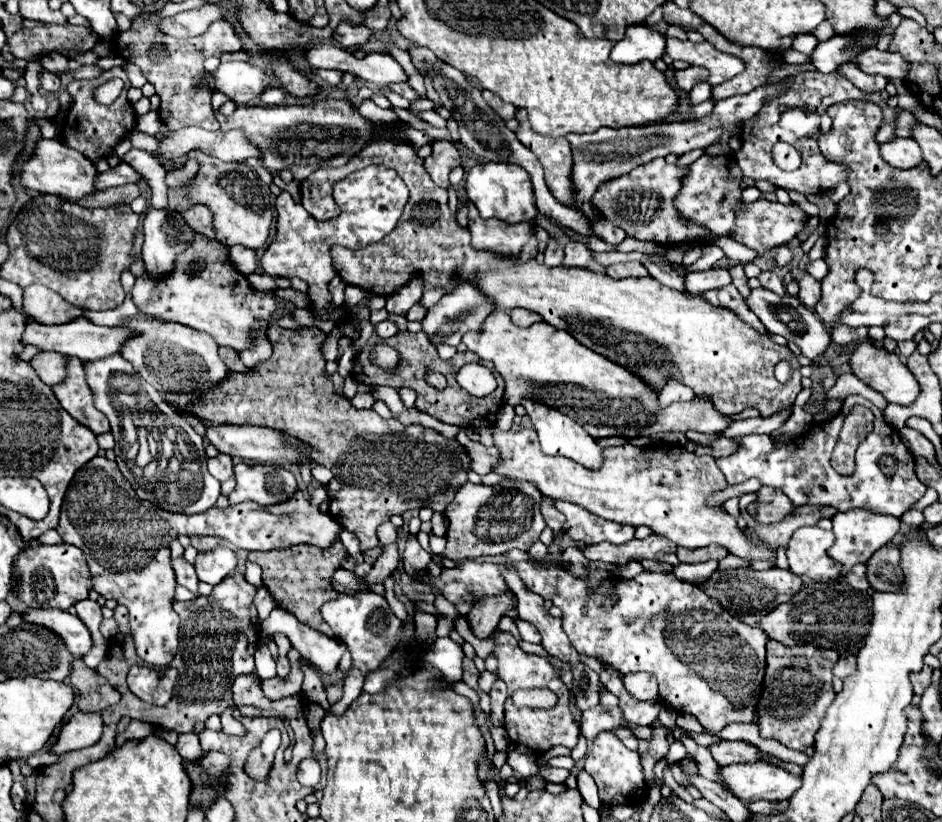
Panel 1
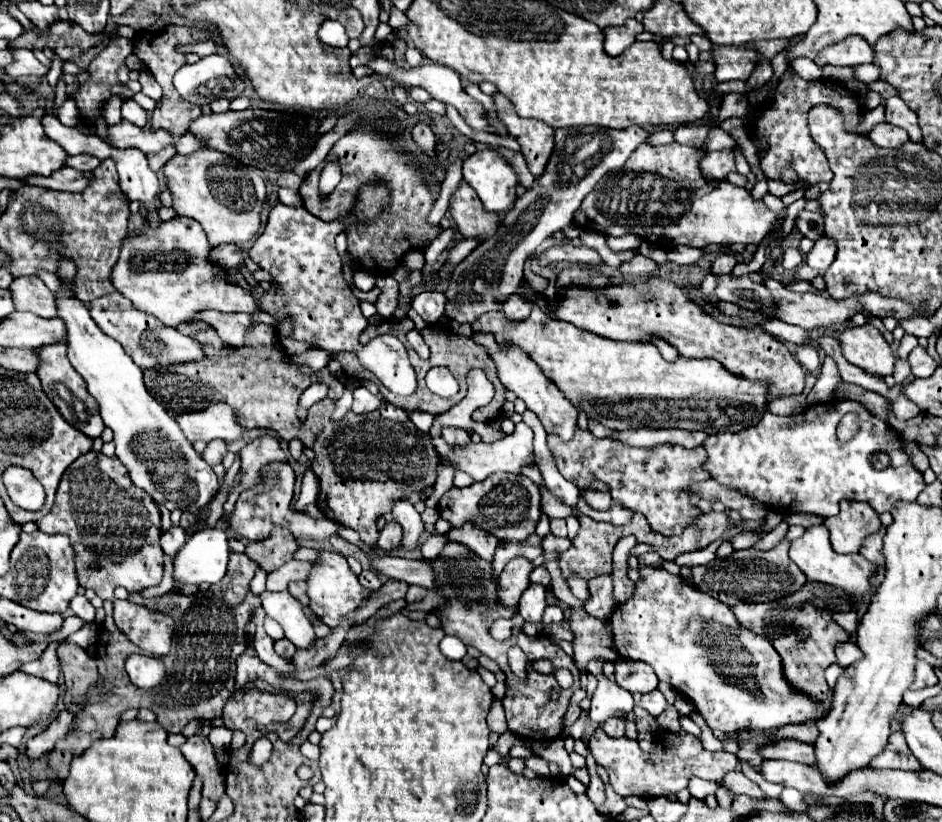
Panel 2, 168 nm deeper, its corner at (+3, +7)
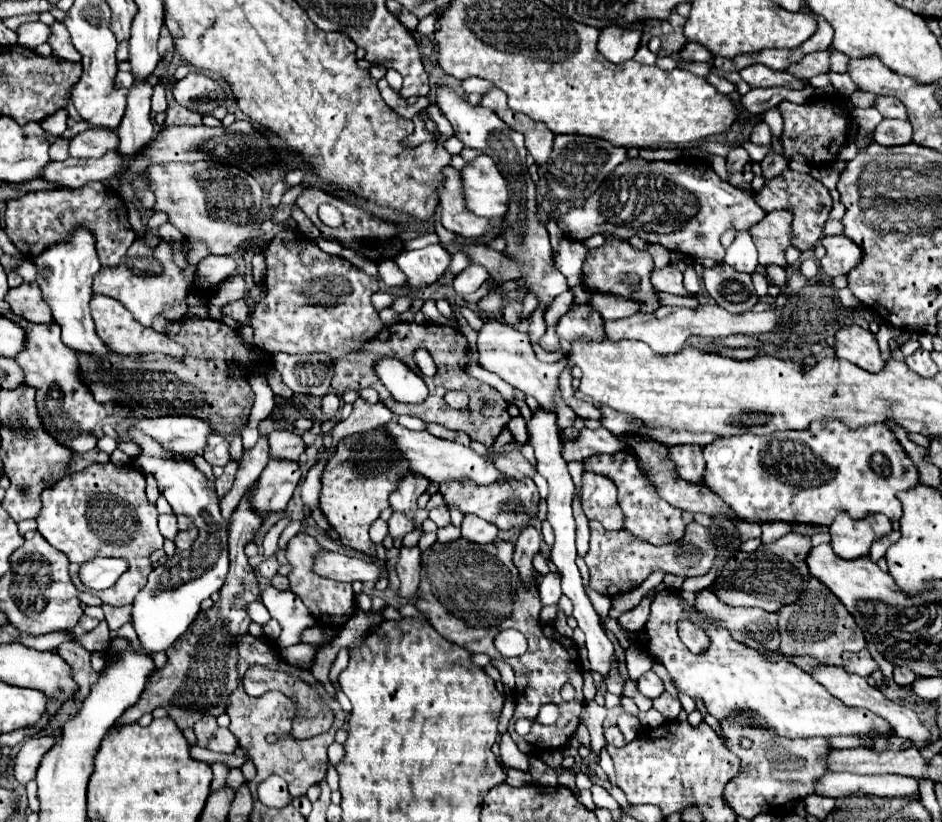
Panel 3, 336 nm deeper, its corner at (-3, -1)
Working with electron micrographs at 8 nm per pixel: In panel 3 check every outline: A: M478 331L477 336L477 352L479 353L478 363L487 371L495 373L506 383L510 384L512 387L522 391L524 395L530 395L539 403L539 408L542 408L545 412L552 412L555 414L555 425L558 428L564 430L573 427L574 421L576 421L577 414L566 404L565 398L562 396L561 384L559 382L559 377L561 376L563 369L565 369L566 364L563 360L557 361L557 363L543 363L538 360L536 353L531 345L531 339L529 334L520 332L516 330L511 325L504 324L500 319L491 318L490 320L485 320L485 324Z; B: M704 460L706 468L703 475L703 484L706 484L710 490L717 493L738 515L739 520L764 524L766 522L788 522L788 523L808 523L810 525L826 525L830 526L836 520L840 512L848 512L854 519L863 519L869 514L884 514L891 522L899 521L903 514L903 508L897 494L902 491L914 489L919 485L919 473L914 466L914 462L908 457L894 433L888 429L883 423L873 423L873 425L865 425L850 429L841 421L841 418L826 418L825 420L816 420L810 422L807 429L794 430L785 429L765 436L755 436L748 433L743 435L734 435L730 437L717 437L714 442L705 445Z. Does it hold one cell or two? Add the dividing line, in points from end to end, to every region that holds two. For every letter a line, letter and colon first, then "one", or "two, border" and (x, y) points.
A: one
B: one

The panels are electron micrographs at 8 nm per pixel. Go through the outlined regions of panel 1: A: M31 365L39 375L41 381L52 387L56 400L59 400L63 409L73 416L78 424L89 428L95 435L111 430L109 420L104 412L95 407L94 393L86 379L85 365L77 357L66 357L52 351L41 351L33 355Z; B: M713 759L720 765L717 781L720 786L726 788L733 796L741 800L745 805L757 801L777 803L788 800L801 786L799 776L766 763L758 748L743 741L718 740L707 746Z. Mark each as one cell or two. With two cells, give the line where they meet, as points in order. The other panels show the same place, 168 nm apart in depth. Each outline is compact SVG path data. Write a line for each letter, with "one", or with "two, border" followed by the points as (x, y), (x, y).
A: two, border (67, 357), (65, 377), (52, 387)
B: two, border (762, 759), (741, 762), (720, 766)

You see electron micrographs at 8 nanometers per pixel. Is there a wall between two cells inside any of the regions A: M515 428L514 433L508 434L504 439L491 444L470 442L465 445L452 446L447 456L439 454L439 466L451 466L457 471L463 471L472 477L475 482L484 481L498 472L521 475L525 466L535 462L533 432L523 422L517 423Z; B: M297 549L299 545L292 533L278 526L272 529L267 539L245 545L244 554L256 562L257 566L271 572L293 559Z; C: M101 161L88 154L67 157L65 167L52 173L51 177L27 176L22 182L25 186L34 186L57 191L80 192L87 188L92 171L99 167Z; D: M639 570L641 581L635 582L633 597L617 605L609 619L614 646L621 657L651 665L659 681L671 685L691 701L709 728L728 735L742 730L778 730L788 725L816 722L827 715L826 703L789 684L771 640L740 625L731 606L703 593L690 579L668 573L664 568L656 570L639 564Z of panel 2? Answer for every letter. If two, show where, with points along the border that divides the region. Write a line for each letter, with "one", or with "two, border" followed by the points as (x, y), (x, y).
A: one
B: one
C: two, border (65, 166), (78, 170), (91, 172)
D: one

